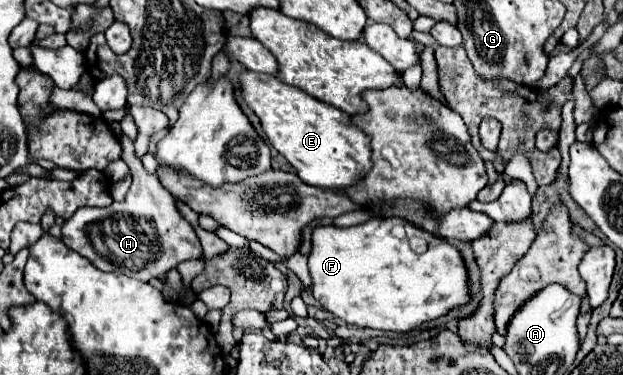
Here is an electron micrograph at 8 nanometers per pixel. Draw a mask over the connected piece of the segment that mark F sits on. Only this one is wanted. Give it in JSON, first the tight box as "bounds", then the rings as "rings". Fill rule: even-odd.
{"bounds":[309,217,471,333],"rings":[[[371,217],[369,221],[353,227],[317,227],[313,231],[313,245],[309,255],[309,271],[311,271],[311,291],[313,297],[335,317],[343,319],[349,325],[355,327],[371,327],[381,331],[395,331],[395,333],[407,333],[413,329],[419,329],[427,321],[435,321],[443,315],[447,315],[451,309],[465,307],[471,301],[469,291],[469,273],[465,267],[465,261],[461,253],[451,245],[447,239],[435,237],[433,233],[427,233],[419,227],[413,227],[409,221],[391,217],[391,219],[379,219]],[[395,227],[403,227],[403,235],[399,237]],[[421,235],[429,243],[429,249],[425,253],[415,253],[409,247],[409,237]]]}

